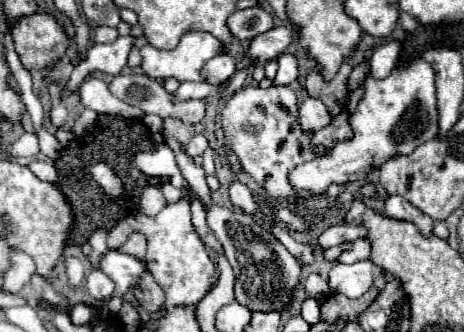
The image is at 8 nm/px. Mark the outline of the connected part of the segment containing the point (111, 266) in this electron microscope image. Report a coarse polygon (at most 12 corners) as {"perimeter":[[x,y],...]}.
{"perimeter":[[120,251],[100,255],[98,269],[116,291],[106,303],[110,315],[122,305],[122,295],[136,287],[144,263]]}

